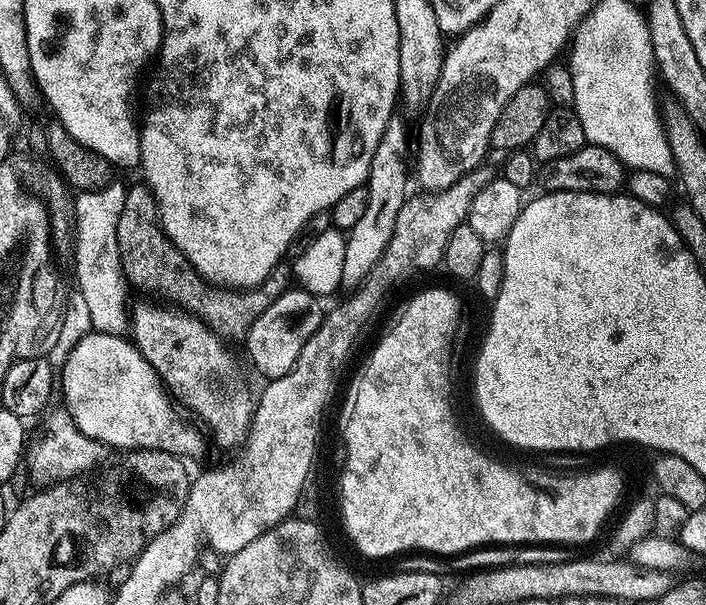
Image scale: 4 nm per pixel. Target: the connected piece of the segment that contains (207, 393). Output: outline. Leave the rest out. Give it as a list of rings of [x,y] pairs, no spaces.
[[[144,300],[131,305],[132,333],[136,350],[142,354],[169,397],[181,409],[189,408],[224,448],[236,448],[248,439],[252,416],[256,413],[257,397],[254,388],[244,377],[240,360],[227,348],[225,337],[203,324],[183,308],[164,302],[151,304]]]

